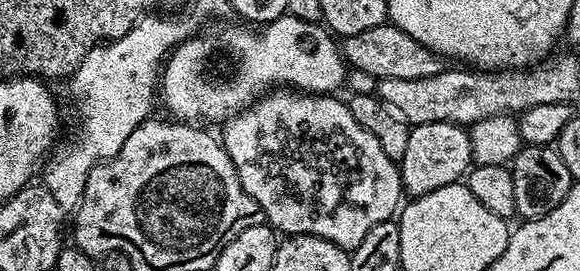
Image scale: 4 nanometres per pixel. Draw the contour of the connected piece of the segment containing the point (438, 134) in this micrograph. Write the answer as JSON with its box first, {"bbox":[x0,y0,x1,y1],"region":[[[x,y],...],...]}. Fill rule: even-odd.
{"bbox":[398,122,472,197],"region":[[[452,122],[414,126],[406,144],[406,153],[398,164],[401,187],[409,197],[420,197],[438,187],[459,181],[472,163],[472,139],[465,127]]]}

